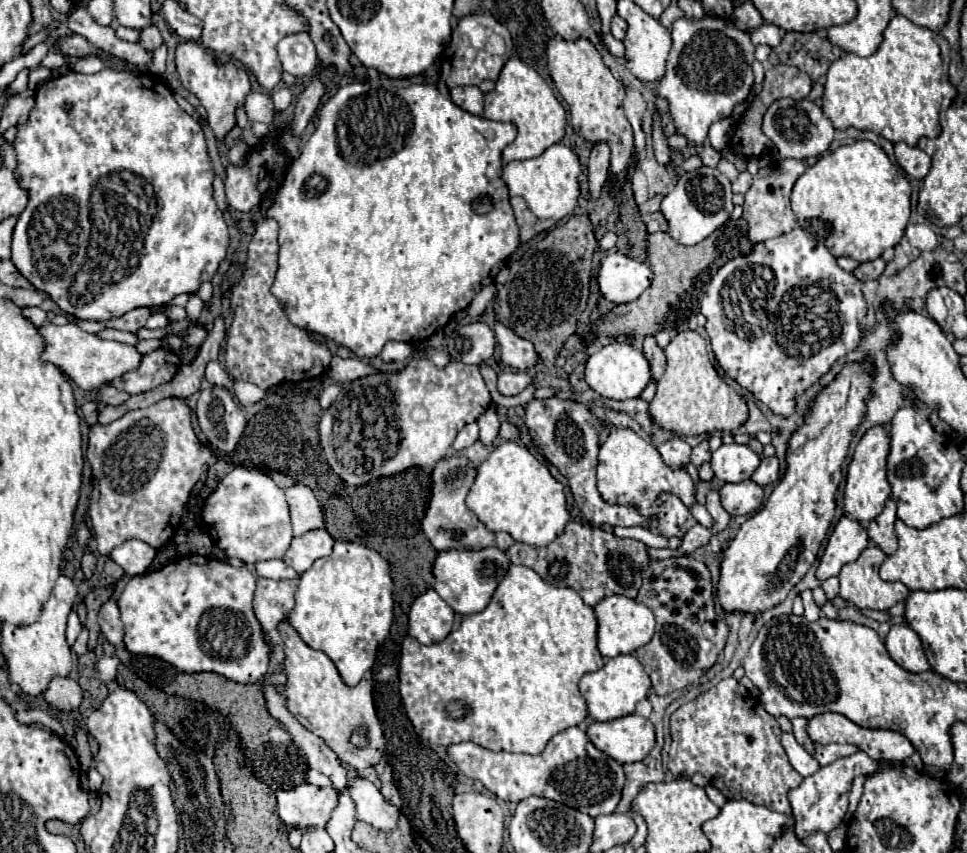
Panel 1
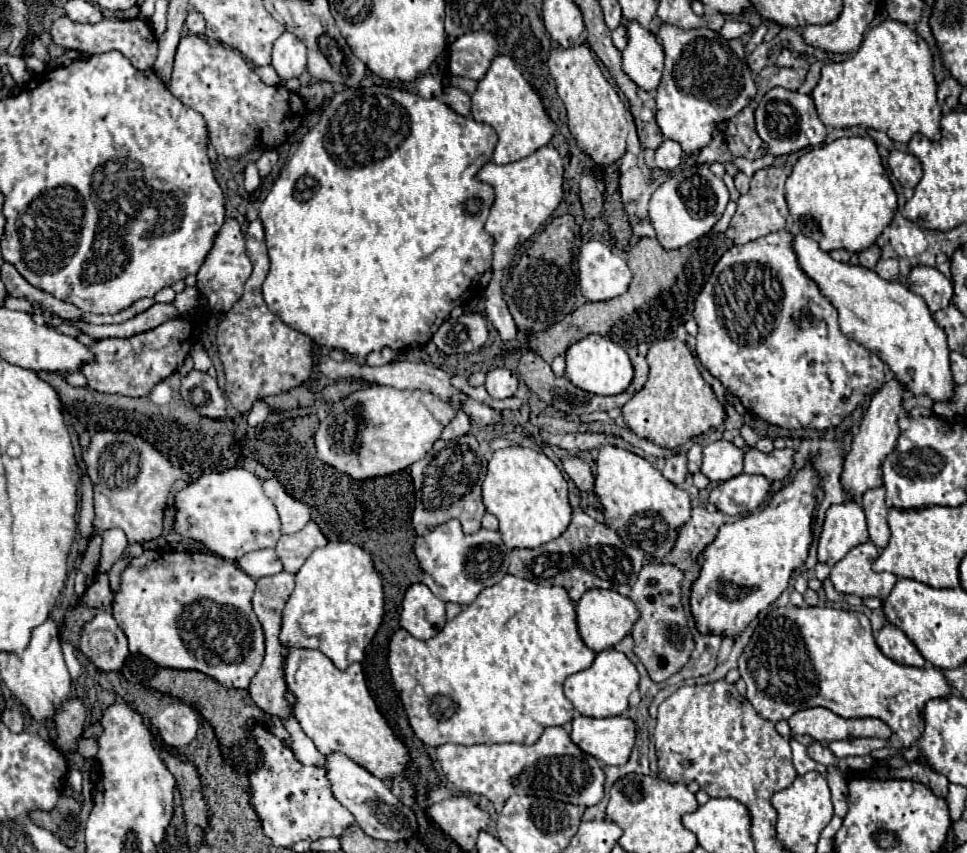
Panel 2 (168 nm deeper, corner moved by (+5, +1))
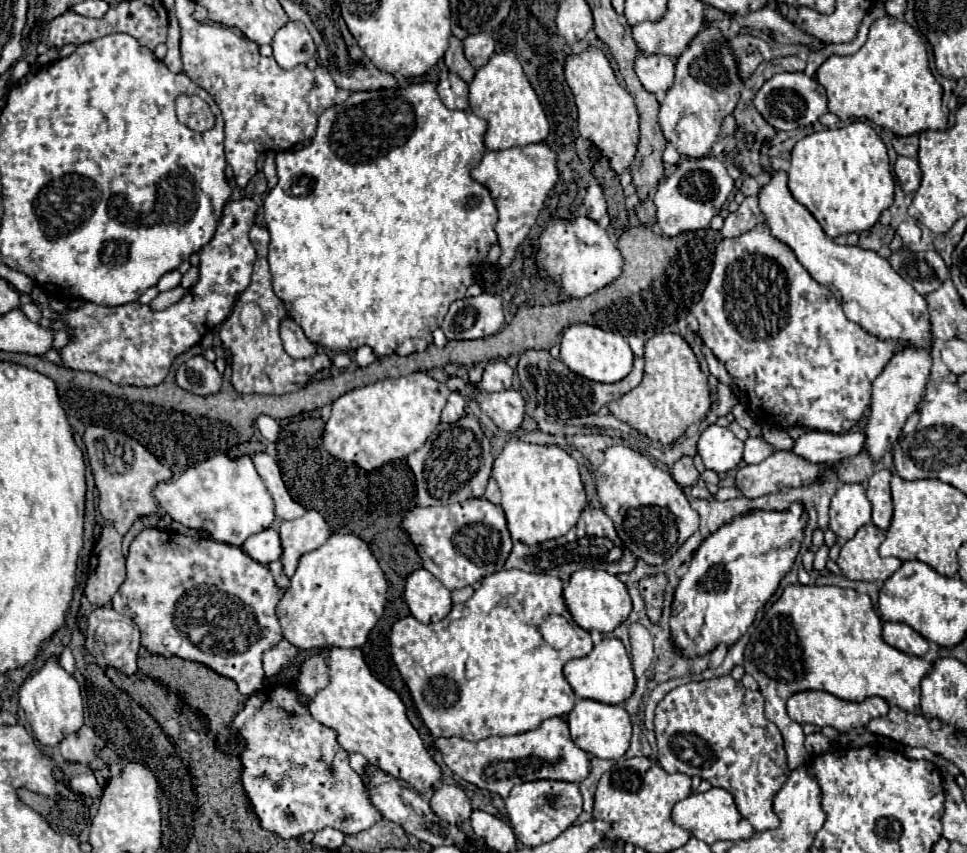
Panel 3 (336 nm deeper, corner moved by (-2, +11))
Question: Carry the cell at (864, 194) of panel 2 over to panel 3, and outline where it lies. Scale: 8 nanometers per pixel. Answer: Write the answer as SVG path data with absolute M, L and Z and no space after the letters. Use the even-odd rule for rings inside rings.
M851 122L849 126L843 126L839 130L813 132L811 136L799 140L791 152L791 168L787 176L793 198L813 214L813 218L821 224L823 232L829 238L849 232L861 234L869 230L877 224L881 212L887 210L895 198L895 178L891 174L887 148L867 122Z

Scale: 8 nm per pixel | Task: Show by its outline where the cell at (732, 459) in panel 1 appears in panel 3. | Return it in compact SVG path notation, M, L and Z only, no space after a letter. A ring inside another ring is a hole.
M717 424L709 426L701 434L697 450L703 458L705 468L717 474L725 474L737 468L743 458L743 442L729 428L721 428Z

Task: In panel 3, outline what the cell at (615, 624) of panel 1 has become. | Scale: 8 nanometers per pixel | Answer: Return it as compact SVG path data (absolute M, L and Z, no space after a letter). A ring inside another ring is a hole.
M579 570L567 582L563 596L565 596L565 602L569 606L573 620L583 630L599 630L603 634L613 632L621 622L625 622L633 608L627 586L617 576L605 574L603 570Z

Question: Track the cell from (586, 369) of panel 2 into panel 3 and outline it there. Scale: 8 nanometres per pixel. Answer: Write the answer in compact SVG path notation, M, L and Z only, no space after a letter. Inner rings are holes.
M575 324L569 326L561 340L561 362L581 374L587 380L595 382L619 382L623 380L633 368L633 352L621 334L605 332L591 324Z

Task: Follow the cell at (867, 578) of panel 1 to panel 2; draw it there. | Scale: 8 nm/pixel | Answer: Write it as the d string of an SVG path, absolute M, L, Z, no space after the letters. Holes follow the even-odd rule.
M864 542L852 548L840 562L832 566L830 580L834 588L854 596L874 596L884 600L896 584L896 576L890 572L874 572L872 562L878 558L878 548L872 542Z

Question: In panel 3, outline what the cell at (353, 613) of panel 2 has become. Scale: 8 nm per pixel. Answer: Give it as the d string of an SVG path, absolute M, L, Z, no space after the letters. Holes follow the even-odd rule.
M333 534L317 550L303 554L291 586L277 604L277 618L287 642L299 650L363 646L381 618L387 600L387 580L369 546L355 534Z

